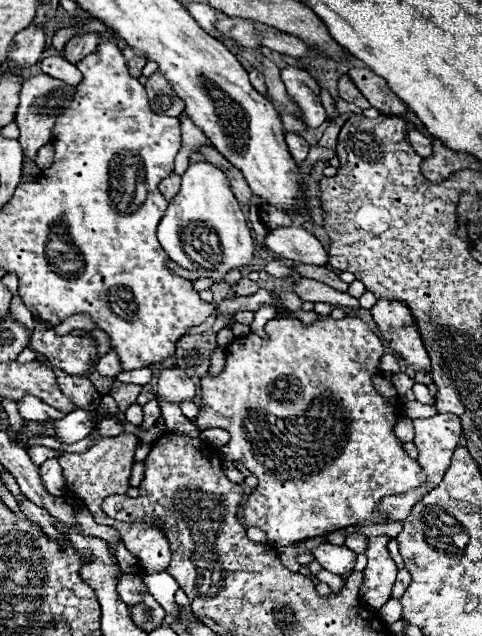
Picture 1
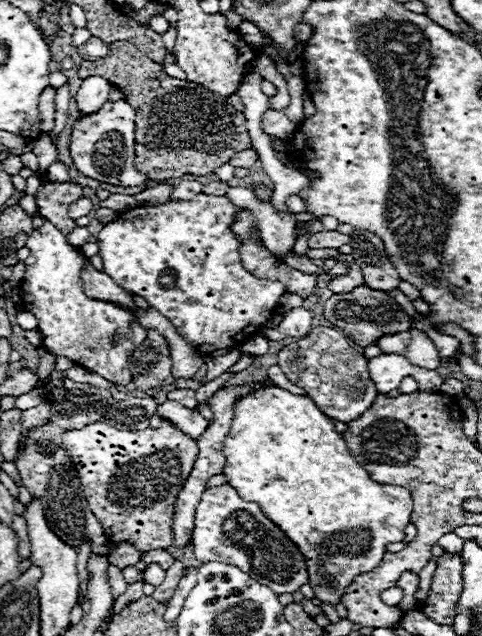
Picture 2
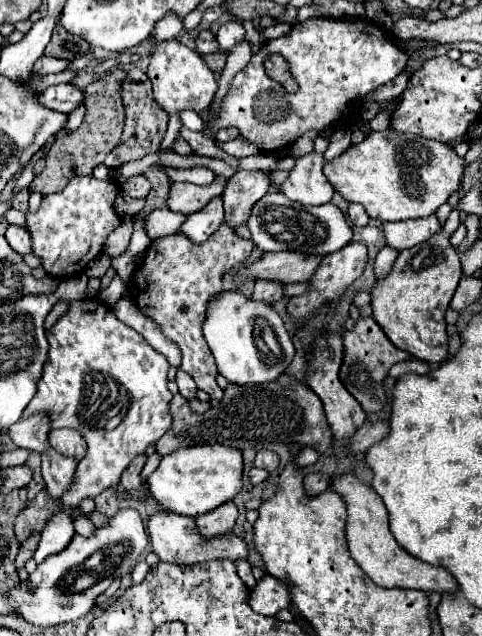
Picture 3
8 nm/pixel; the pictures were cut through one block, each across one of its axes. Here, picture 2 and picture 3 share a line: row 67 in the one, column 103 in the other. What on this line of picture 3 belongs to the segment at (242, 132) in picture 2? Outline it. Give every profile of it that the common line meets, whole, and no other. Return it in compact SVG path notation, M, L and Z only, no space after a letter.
M114 70L84 89L86 116L82 126L54 142L54 146L46 156L46 168L36 180L32 180L30 192L36 190L44 196L52 192L60 192L64 190L64 186L72 176L92 174L92 170L104 162L106 154L120 142L120 134L124 126L124 106L120 98L120 86L124 76L126 76L124 70Z

